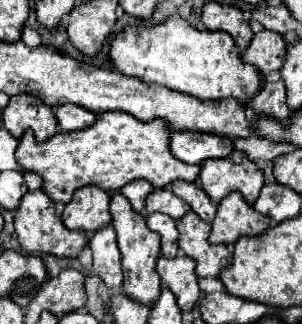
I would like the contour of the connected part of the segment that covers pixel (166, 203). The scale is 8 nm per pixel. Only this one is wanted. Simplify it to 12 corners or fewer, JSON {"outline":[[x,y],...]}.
{"outline":[[152,190],[146,212],[180,220],[190,210],[170,190]]}

